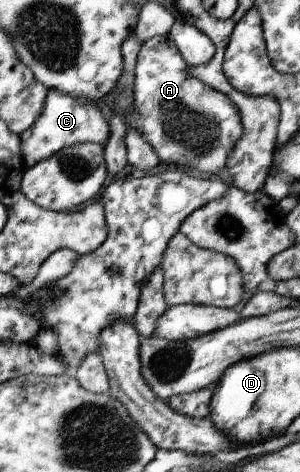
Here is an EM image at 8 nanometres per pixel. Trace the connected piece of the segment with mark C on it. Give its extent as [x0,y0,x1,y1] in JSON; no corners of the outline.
[20,90,110,168]

